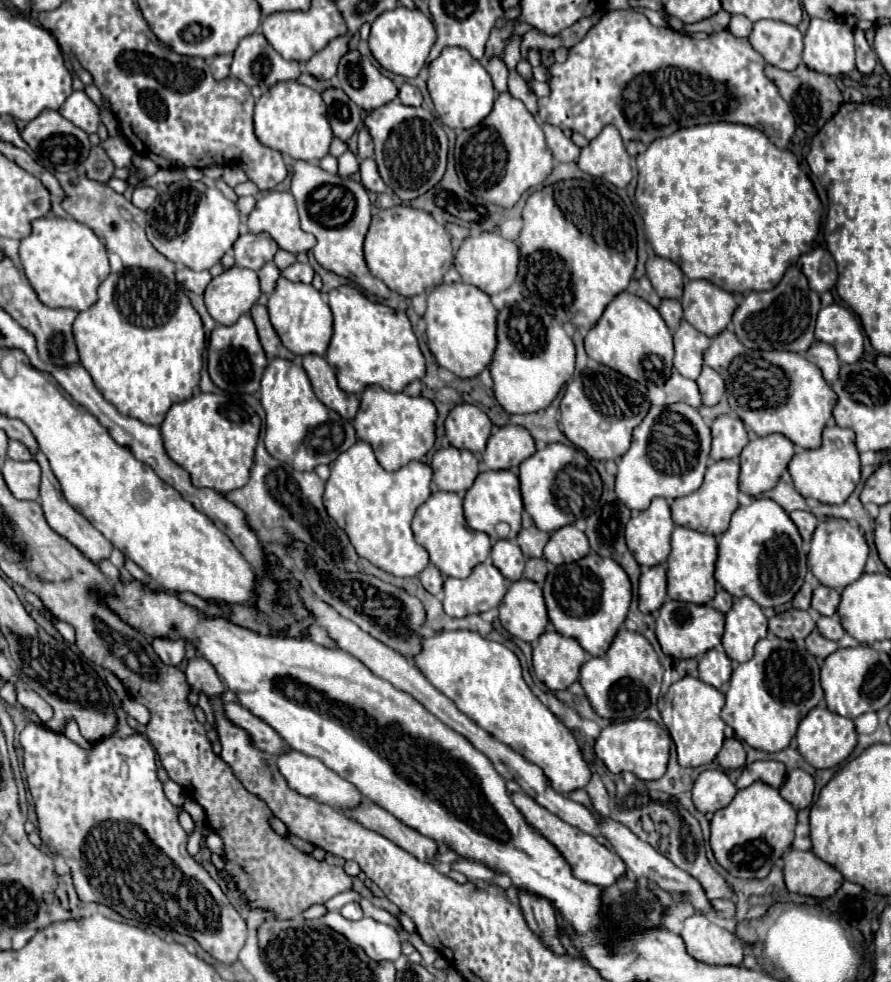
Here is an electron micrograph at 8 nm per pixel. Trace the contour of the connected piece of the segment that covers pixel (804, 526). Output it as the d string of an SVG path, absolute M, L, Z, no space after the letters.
M792 511L792 513L790 513L790 519L796 523L796 527L798 527L800 535L802 535L803 547L806 548L808 552L810 550L812 531L816 529L818 519L816 519L810 511Z

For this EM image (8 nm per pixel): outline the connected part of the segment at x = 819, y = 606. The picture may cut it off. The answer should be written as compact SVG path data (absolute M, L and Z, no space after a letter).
M820 585L816 591L814 591L814 597L812 597L812 609L818 611L820 615L834 615L836 609L840 605L840 591L836 589L830 589L830 587L824 587Z

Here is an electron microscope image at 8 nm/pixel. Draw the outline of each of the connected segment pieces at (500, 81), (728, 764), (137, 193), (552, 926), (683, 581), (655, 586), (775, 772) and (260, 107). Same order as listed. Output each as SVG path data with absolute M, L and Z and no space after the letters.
M490 59L490 61L486 63L486 69L488 69L488 73L490 73L492 81L494 81L496 91L498 91L498 93L508 91L508 85L506 85L508 69L506 69L506 65L504 65L500 59Z
M726 739L724 747L717 755L717 760L722 769L738 769L746 764L746 751L743 743L738 739Z
M136 187L134 189L134 195L132 195L132 203L138 207L138 209L148 209L154 199L156 199L156 191L152 187Z
M520 891L518 895L520 895L520 907L522 907L522 913L524 913L524 919L528 921L528 927L556 955L566 955L566 949L564 949L562 941L558 939L556 913L554 913L550 901L534 897L534 895L526 893L526 891Z
M686 527L672 531L672 553L668 557L668 597L684 603L710 603L716 595L714 563L718 557L718 541L708 533Z
M664 565L650 567L640 577L638 603L642 613L656 613L666 599L666 569Z
M754 761L752 765L746 765L740 779L736 781L738 789L750 787L756 781L768 783L770 787L780 787L786 779L786 765L778 761Z
M280 81L256 101L254 129L262 145L290 155L292 159L310 163L326 157L334 139L330 123L326 119L326 105L322 101L322 95L306 85L300 85L298 81Z

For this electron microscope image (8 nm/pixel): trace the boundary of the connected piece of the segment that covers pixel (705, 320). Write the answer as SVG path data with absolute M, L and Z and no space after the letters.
M688 281L680 303L684 307L684 319L710 339L730 325L738 307L732 293L708 281Z

